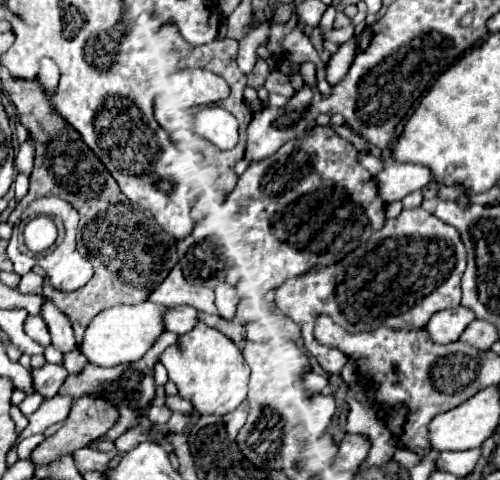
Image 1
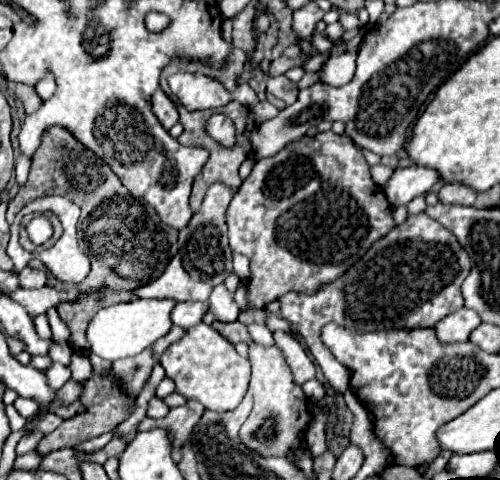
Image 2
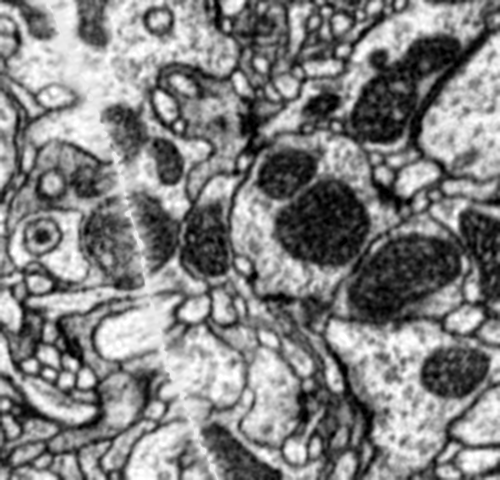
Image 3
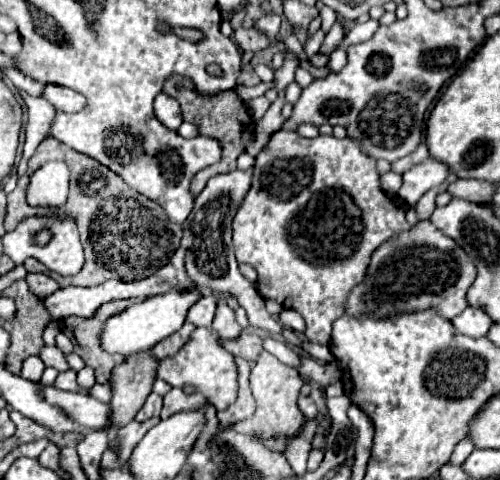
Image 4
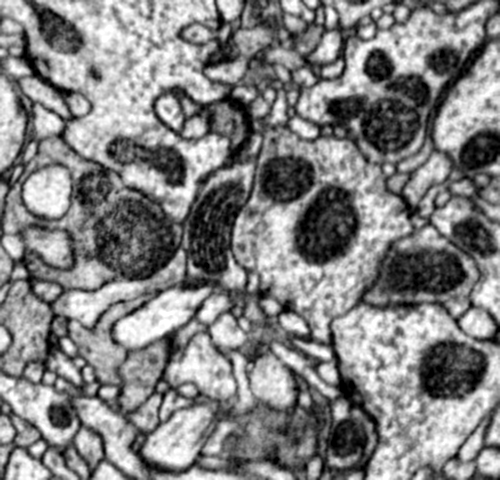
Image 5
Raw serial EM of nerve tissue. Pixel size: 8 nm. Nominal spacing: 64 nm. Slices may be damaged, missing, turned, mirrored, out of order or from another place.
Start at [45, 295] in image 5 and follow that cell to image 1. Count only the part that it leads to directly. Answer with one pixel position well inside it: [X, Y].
[32, 284]

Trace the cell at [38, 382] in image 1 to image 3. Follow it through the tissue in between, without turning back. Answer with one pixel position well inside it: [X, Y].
[65, 381]

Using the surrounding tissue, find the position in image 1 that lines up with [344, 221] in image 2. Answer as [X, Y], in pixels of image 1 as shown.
[342, 216]

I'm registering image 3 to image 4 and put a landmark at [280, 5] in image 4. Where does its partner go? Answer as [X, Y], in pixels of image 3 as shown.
[279, 1]

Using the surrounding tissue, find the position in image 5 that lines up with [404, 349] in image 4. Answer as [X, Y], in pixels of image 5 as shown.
[404, 349]

